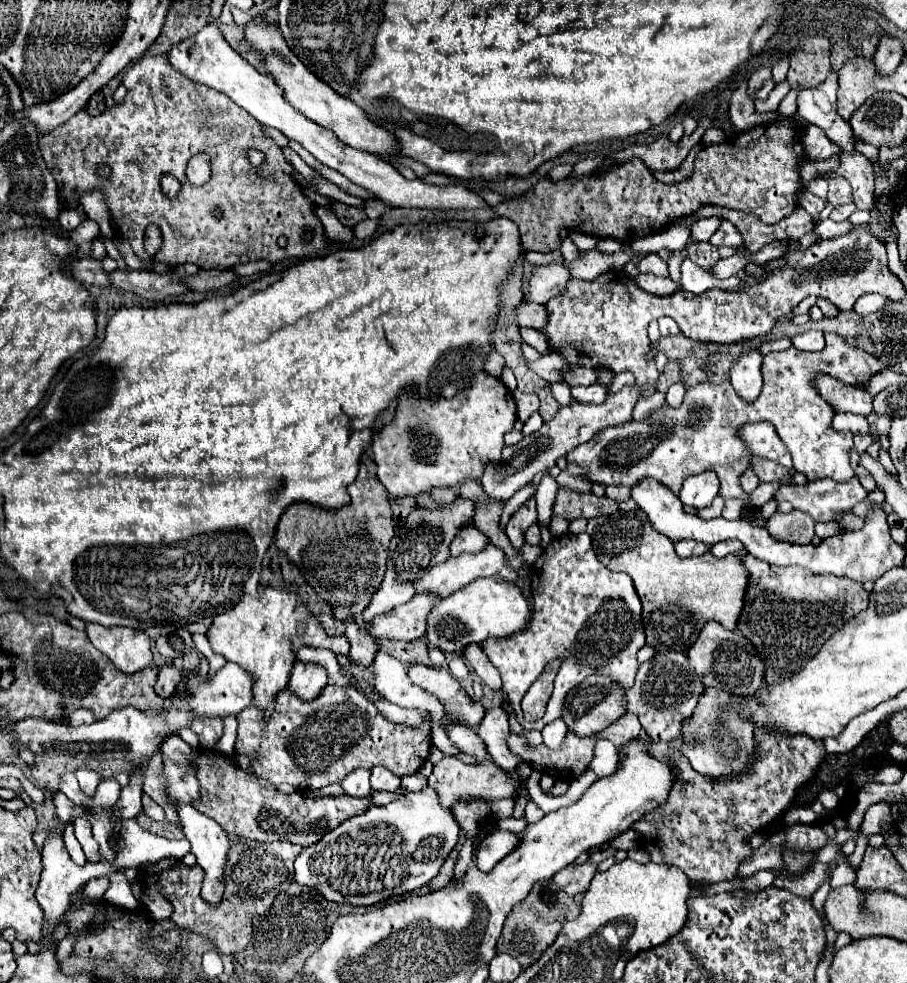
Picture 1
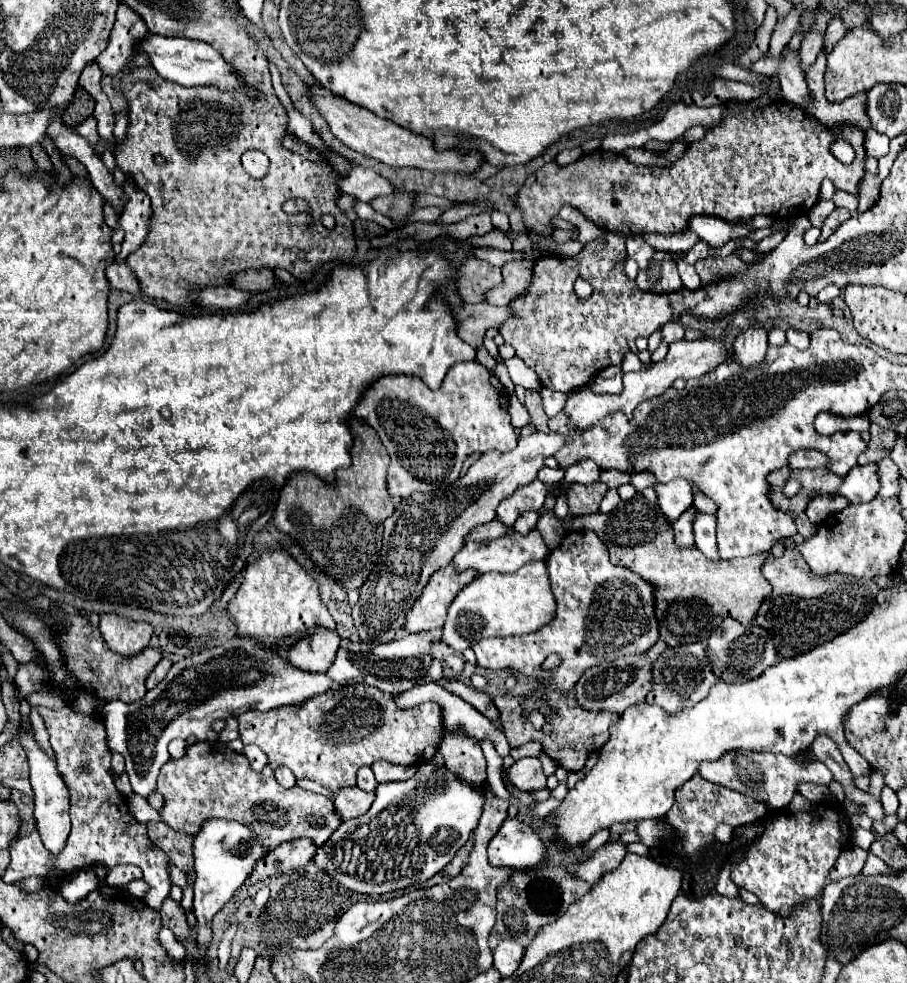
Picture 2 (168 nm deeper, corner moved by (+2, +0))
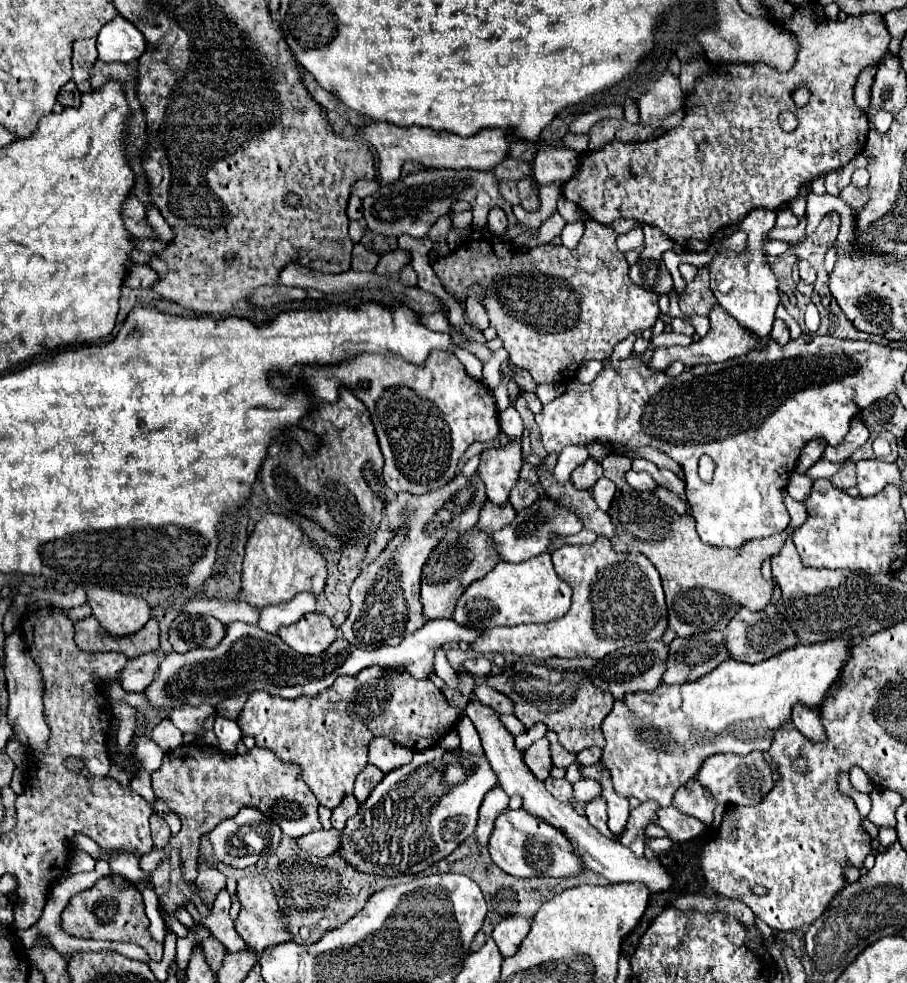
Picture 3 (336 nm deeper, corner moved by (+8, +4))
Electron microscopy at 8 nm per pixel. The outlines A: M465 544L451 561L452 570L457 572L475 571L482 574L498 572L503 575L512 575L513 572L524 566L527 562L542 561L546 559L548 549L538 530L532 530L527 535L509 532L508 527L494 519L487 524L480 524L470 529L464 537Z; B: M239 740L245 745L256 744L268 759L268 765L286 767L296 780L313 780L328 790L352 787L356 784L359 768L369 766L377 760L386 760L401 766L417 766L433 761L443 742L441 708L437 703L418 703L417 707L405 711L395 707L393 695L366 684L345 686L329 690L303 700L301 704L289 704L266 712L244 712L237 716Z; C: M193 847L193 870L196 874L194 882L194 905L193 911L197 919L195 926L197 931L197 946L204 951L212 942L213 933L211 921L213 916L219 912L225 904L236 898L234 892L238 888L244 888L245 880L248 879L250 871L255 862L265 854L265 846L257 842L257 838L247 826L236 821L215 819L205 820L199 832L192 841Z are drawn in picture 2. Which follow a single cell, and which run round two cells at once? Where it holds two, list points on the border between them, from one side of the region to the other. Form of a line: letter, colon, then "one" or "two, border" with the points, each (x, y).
A: two, border (509, 532), (496, 539), (481, 541), (470, 539), (465, 541)
B: one
C: one

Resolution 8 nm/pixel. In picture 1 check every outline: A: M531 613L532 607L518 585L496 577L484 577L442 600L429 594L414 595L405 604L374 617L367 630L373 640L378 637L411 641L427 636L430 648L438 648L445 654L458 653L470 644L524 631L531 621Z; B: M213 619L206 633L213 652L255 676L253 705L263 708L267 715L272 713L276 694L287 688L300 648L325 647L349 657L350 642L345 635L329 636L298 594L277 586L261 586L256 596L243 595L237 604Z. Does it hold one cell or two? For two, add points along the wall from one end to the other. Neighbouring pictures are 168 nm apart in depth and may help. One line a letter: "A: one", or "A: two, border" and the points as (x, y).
A: two, border (439, 600), (427, 615), (425, 635)
B: one

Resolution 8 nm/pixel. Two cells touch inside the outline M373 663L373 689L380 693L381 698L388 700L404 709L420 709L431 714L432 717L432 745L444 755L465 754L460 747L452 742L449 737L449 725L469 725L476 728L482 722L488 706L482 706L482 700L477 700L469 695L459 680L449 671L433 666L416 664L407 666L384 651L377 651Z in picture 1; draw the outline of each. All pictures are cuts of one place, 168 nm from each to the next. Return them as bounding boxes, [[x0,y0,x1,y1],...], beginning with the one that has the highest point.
[[372,650,465,757],[408,664,488,728]]

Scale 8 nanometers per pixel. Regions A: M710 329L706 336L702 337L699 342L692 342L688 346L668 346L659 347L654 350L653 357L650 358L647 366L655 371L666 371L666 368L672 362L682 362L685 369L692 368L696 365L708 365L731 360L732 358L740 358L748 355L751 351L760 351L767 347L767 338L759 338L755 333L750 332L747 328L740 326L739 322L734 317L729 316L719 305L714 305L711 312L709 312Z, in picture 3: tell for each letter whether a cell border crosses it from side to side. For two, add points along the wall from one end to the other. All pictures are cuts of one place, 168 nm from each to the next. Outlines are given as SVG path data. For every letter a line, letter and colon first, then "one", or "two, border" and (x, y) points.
A: one

